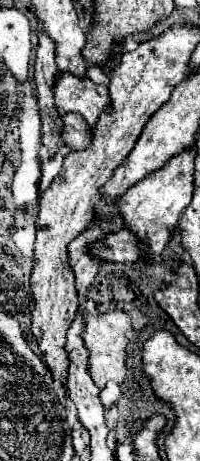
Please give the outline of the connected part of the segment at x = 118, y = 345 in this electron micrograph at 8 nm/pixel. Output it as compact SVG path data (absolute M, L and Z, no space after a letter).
M113 310L113 312L105 312L99 316L93 316L89 312L81 312L83 316L83 344L89 352L89 374L93 378L93 382L103 388L105 382L113 380L117 384L121 384L125 380L125 348L129 344L129 338L125 336L127 330L131 330L131 318L121 312L121 310Z

